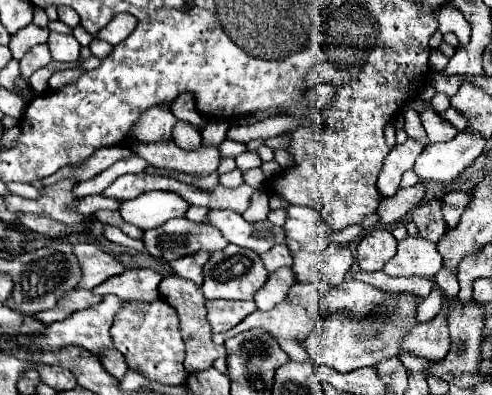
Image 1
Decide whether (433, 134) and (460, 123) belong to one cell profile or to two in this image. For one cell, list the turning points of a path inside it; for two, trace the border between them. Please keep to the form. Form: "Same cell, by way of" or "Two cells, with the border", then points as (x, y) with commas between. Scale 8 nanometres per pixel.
Two cells, with the border (441, 114), (441, 117), (443, 119), (446, 119), (449, 123), (451, 123), (453, 127), (456, 127), (456, 130), (458, 132)

